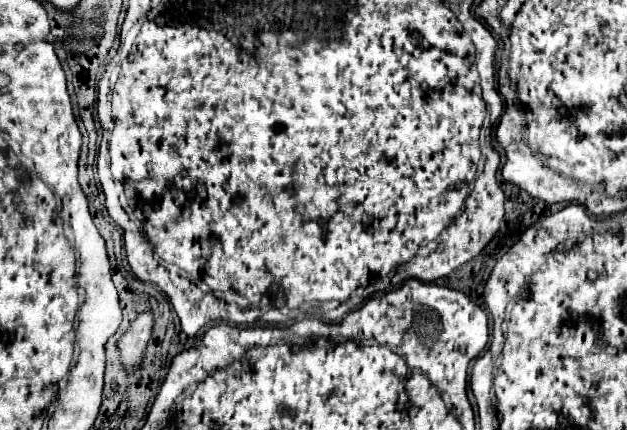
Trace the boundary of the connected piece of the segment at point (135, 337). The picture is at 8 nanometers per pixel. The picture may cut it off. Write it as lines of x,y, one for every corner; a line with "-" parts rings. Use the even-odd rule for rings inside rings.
143,312
133,326
121,336
119,340
119,350
121,350
121,362
127,370
133,370
141,364
143,350
147,346
147,340
151,338
151,326
153,326
153,316
151,312

